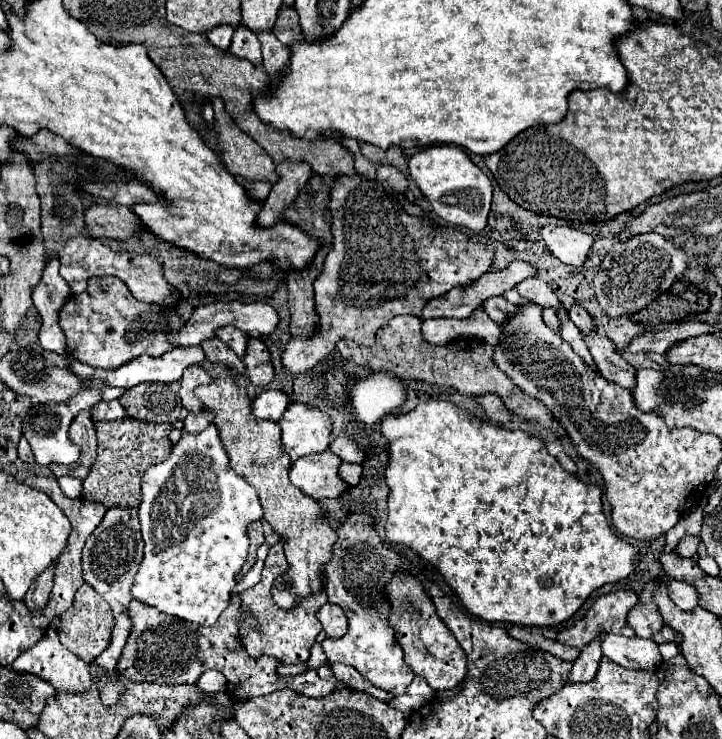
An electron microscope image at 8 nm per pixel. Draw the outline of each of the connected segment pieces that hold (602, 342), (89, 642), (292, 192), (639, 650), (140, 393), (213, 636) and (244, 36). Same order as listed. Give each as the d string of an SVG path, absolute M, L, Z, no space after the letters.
M600 333L584 335L584 341L600 369L600 375L606 381L616 383L622 389L632 391L636 387L636 369L628 365L620 353L616 353L616 347Z
M82 585L76 591L74 603L70 609L66 609L60 615L60 625L58 625L58 635L60 641L64 643L66 649L70 649L74 655L78 655L82 661L92 663L106 647L110 641L110 633L112 633L112 625L114 625L114 617L110 611L110 605L90 587L90 585Z
M282 161L276 165L276 171L280 179L274 183L262 211L258 213L260 227L272 227L282 217L284 207L294 201L312 175L312 167L304 161Z
M604 635L600 639L602 655L616 661L618 665L626 669L648 669L654 671L662 655L658 651L658 645L650 639L640 637L620 637L620 635Z
M140 383L128 389L120 397L120 403L126 413L136 419L176 423L182 411L178 389L180 383Z
M238 595L230 599L230 605L224 609L218 623L212 627L192 625L188 621L168 617L166 613L160 613L148 605L140 605L140 601L130 601L128 615L132 621L132 631L118 659L118 669L122 675L130 677L132 681L160 683L160 685L162 681L168 685L180 685L180 683L194 685L206 669L216 669L224 673L228 679L228 687L226 687L228 697L236 697L238 701L246 701L258 695L268 695L276 689L282 689L284 685L314 699L326 697L332 691L346 687L346 683L338 681L336 677L322 681L318 673L312 669L294 677L278 677L276 675L278 663L272 661L272 657L260 657L260 659L248 657L248 653L244 653L244 647L240 645L238 639L238 619L240 619Z
M244 25L236 27L236 31L232 35L232 45L230 45L228 51L238 59L248 59L256 67L262 65L260 41L254 33L248 33L248 29L244 29Z

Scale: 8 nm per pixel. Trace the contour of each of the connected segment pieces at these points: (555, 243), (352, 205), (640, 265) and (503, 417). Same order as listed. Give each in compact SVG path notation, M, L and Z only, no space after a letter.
M554 225L542 229L542 239L546 241L548 251L570 267L582 267L594 243L592 235L586 235L572 227L554 227Z
M338 175L334 177L334 183L332 183L332 189L330 189L330 213L332 213L332 249L330 253L326 255L326 261L324 261L324 269L322 273L318 275L318 279L314 281L314 303L316 303L316 315L318 315L318 323L316 323L316 329L310 337L302 339L302 337L290 337L284 353L282 353L282 363L284 363L284 369L286 373L290 375L300 375L300 373L306 373L310 367L314 367L318 361L326 359L326 355L336 347L336 341L340 337L348 337L348 339L354 339L358 345L372 345L374 343L374 335L380 327L388 325L388 321L392 317L398 317L398 315L416 315L420 317L424 305L430 301L430 299L436 299L436 297L444 297L452 287L466 287L470 283L474 283L476 279L480 279L484 273L488 273L488 269L492 267L492 257L494 257L494 247L492 245L482 245L482 243L474 243L468 235L460 233L456 227L434 227L430 221L424 221L420 217L408 217L408 213L404 213L402 205L396 201L394 195L390 195L382 185L378 185L378 181L370 181L366 177L360 177L360 175Z
M658 233L636 235L628 243L618 243L602 261L594 277L594 295L600 301L600 307L610 317L630 315L644 309L660 293L668 291L672 283L684 275L686 253L678 249L672 241L664 239Z
M490 393L488 395L480 395L480 397L476 397L476 401L488 413L490 419L494 419L498 423L512 421L512 413L506 409L506 405L502 403L502 399L498 395L490 395Z

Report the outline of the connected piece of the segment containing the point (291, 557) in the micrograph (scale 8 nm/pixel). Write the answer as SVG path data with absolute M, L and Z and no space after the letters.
M226 371L218 375L210 385L198 387L196 395L204 403L206 409L214 411L216 419L214 425L222 433L224 447L230 457L230 465L236 473L240 473L258 493L264 517L272 525L272 529L284 537L284 553L288 559L288 577L290 587L282 587L282 581L278 581L272 589L272 597L280 609L290 609L296 601L318 593L322 589L320 573L330 561L330 547L336 543L336 531L326 521L326 509L316 499L312 499L306 493L300 493L298 487L294 487L288 481L290 471L290 457L284 453L282 441L280 441L280 425L276 421L264 421L256 419L252 415L252 405L246 389L236 383L236 373Z

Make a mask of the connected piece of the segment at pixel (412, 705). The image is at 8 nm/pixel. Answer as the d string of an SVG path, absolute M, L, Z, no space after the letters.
M414 677L414 681L408 685L406 693L392 697L390 701L386 701L392 709L402 711L402 713L412 713L416 709L420 709L422 705L426 705L428 701L432 701L436 695L436 691L430 689L430 685L422 679L422 677Z

